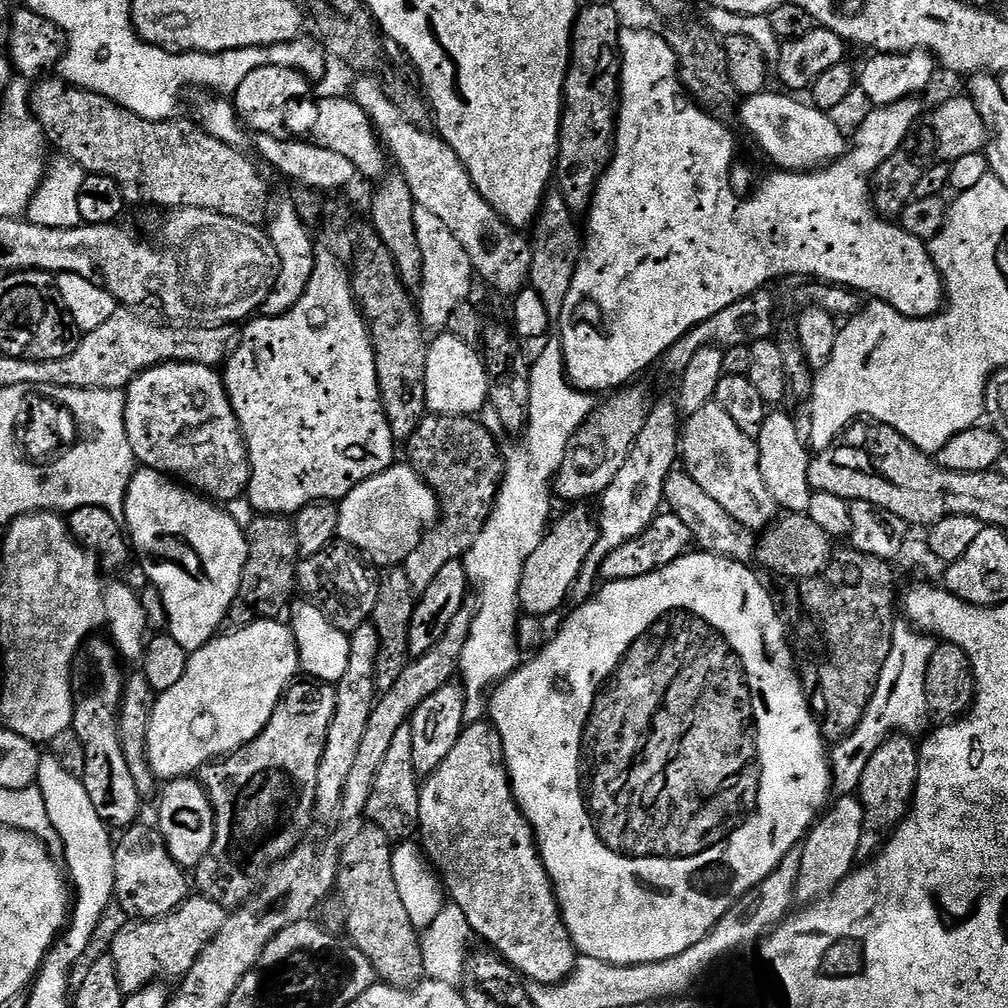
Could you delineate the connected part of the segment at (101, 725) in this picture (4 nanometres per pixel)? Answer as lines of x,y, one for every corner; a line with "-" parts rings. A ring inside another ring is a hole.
89,638
84,641
75,662
72,664
72,705
75,706
76,709
72,715
71,729
77,732
79,741
82,742
82,746
85,747
86,768
83,781
86,786
86,794
90,794
90,802
94,802
94,810
98,810
98,818
113,829
123,830
137,823
139,816
136,815
139,814
140,804
142,804
142,797
138,794
138,786
134,786
134,778
130,774
130,766
126,766
126,758
122,754
122,742
120,741
120,699
124,693
124,681
126,676
125,673
120,673
120,664
122,665
122,660
115,647
113,647
107,639
104,639
105,641
96,639
97,638

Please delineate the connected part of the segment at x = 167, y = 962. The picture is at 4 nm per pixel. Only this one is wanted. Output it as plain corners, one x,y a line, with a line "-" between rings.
199,894
189,895
187,900
183,900
180,904
179,908
176,911
171,912
169,916
163,916
162,918
158,918
157,920
141,920
139,922
128,922
128,925
125,926
124,929
121,930
120,933
117,934
116,937
112,940
112,949
110,949
110,955
113,960
114,970
117,971
118,978
118,986
121,987
122,992
125,997
132,996
134,993
138,991
142,991
144,987
148,984
153,983
157,978
166,978
162,976
176,976
175,978
183,978
185,974
190,970
190,966
194,966
194,962
198,957
202,954
202,950
206,945
210,943
213,938
218,934
218,930
222,930
222,926
224,925
224,921
226,919
226,910
220,904
214,902
210,898
206,898
205,896
201,896

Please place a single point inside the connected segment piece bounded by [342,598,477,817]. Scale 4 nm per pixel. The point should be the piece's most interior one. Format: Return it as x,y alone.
394,708

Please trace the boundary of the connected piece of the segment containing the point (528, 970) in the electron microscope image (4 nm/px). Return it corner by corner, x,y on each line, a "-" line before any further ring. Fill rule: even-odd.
481,722
469,724
465,727
464,733
454,742
454,750
446,754
446,762
438,766
438,770
431,772
420,786
420,805
418,806
420,822
418,825
419,843
422,845
424,855
430,861
433,869
438,873
451,903
457,904
466,914
468,925
472,928
477,937
485,940
485,945
491,946
501,957
515,968
525,981
533,984
560,984
569,976
576,967
578,953
572,942
572,936
568,933
568,927
564,921
564,915
560,913
560,904
556,900
556,891
552,889
552,880
548,877
546,866
540,857
540,850
536,846
536,835
524,816
524,812
518,806
516,796
512,793
512,781
508,779
508,770
504,766
504,747
502,738
496,733
491,723

